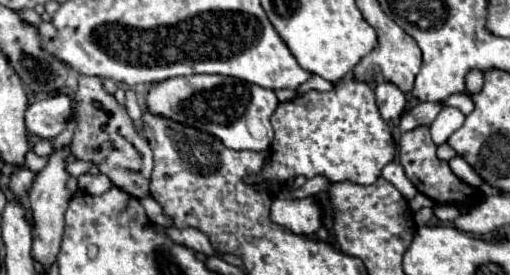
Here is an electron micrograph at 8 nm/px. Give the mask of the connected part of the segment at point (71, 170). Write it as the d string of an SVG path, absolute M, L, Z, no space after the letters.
M74 160L67 164L66 170L71 176L78 178L80 175L88 173L93 166L94 164L91 162Z

